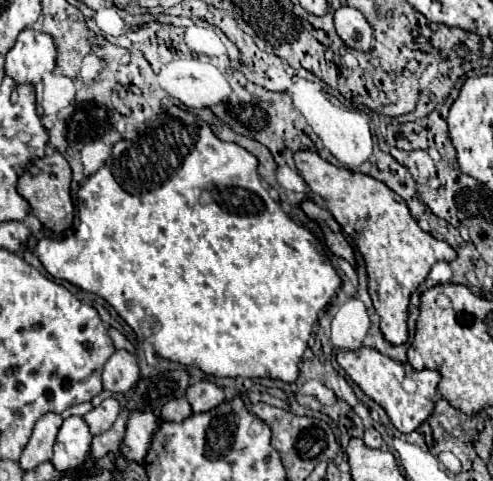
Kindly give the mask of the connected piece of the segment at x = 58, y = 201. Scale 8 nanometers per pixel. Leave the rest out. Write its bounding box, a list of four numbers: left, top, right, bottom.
[19,152,73,234]

